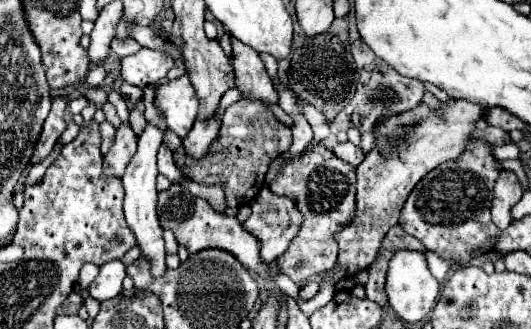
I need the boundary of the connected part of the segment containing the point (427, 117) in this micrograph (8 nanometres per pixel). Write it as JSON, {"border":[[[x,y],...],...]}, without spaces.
{"border":[[[448,99],[442,101],[438,109],[428,107],[426,103],[420,103],[420,107],[414,107],[412,111],[404,111],[398,115],[390,115],[390,117],[380,117],[380,121],[374,125],[374,135],[376,135],[376,145],[372,151],[366,153],[364,161],[356,167],[358,171],[358,193],[356,193],[356,219],[336,235],[338,241],[339,255],[338,261],[340,269],[337,272],[326,271],[321,274],[311,276],[302,285],[304,288],[308,282],[320,283],[324,277],[330,277],[334,281],[334,285],[343,278],[351,278],[354,273],[370,267],[370,263],[374,261],[378,247],[384,239],[384,235],[388,233],[388,229],[392,225],[398,223],[398,215],[400,209],[406,201],[406,197],[410,195],[410,191],[414,189],[414,185],[432,169],[436,169],[440,163],[444,161],[452,161],[458,159],[460,153],[464,153],[464,147],[468,145],[468,141],[472,141],[472,133],[476,131],[476,123],[480,119],[484,119],[486,115],[486,107],[480,107],[476,103],[468,103],[462,99]]]}

